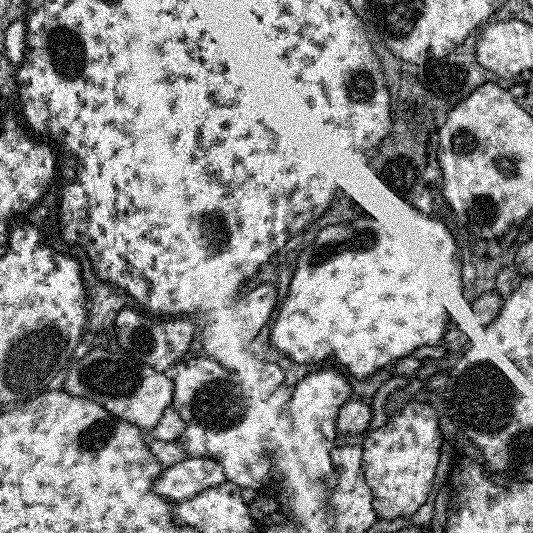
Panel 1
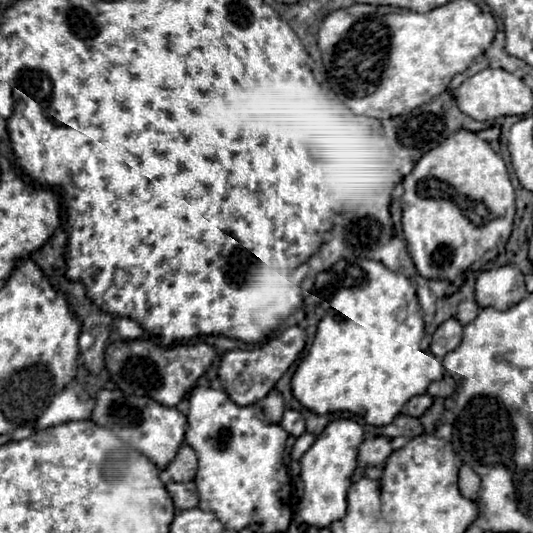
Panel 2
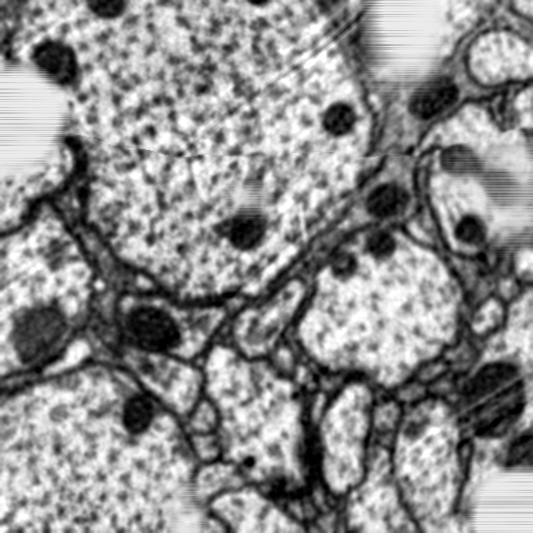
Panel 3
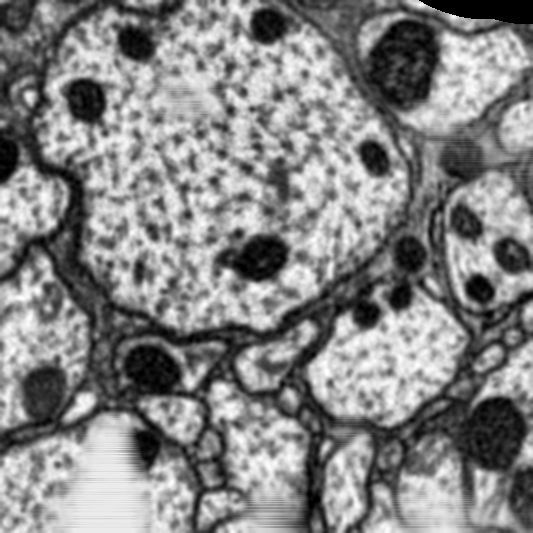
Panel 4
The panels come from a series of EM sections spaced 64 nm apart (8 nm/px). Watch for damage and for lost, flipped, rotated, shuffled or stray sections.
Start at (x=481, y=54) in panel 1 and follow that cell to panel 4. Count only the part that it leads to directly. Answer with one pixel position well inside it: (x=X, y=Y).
(x=528, y=125)

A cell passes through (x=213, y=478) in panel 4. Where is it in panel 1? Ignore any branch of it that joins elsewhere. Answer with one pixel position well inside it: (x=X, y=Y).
(x=171, y=453)

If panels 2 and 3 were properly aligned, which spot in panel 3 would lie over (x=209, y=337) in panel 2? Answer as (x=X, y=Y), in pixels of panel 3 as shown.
(x=219, y=296)

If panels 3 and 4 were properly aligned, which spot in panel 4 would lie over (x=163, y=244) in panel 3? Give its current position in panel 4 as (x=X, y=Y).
(x=154, y=277)

